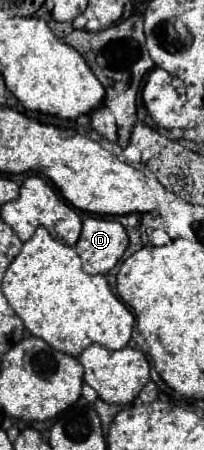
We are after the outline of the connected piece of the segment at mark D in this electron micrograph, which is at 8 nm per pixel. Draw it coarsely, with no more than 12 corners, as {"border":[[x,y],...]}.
{"border":[[86,217],[74,249],[86,273],[107,275],[129,244],[126,229]]}

